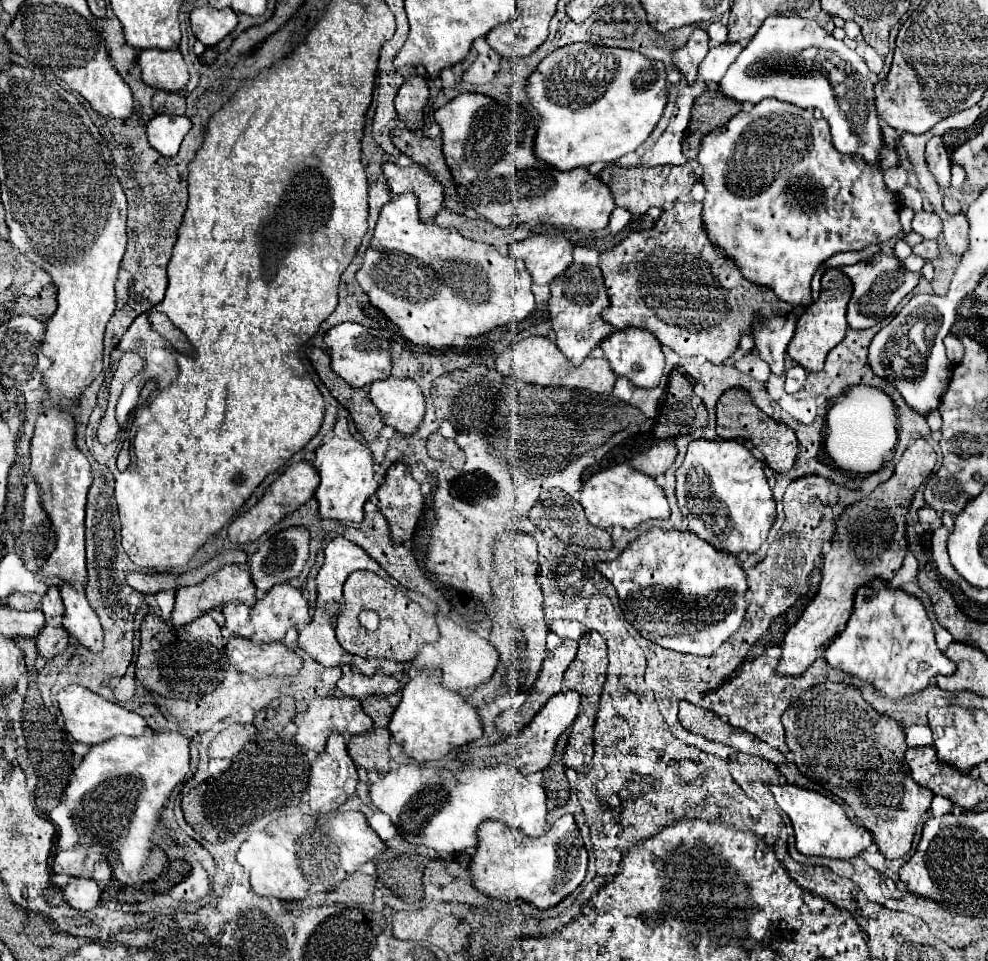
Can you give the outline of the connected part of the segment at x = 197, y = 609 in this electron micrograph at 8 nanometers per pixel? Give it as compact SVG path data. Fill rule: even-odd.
M235 563L223 565L215 575L207 577L199 585L177 589L175 609L171 613L171 623L175 627L187 625L191 621L195 621L201 613L207 613L207 611L211 611L215 607L221 607L221 605L227 605L227 603L233 603L233 601L241 601L245 605L255 605L255 601L257 601L255 593L257 593L257 589L255 589L255 583L253 583L253 579L251 579L247 569L243 569L241 565L235 565Z

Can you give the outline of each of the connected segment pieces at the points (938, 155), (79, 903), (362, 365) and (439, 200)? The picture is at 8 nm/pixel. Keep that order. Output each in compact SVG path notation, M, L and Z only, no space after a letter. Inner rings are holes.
M931 137L929 143L927 143L927 151L925 151L925 157L927 157L927 163L929 163L929 169L931 173L935 175L937 183L941 187L949 187L951 183L951 159L949 159L949 153L941 141L941 137Z
M71 877L63 889L63 897L67 903L75 903L75 909L89 911L99 903L101 889L97 881L91 881L89 877Z
M341 323L329 329L323 339L331 357L331 369L341 375L351 387L367 387L373 381L387 379L391 375L389 341L385 341L375 329L363 327L359 323Z
M385 163L383 173L387 177L389 189L393 195L413 191L419 199L419 217L429 223L435 219L435 215L443 207L443 187L439 181L435 181L435 175L431 175L427 169L411 163L409 167L399 167L395 163Z

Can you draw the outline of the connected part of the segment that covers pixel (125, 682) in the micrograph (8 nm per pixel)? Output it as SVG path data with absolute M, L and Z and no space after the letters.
M127 669L121 683L115 687L115 697L117 701L127 701L133 697L133 693L135 693L135 669Z

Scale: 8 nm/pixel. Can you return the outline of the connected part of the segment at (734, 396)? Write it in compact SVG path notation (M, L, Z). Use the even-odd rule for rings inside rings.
M741 389L725 391L725 409L717 409L717 433L721 439L739 439L739 441L753 443L753 447L761 453L765 465L777 473L789 471L797 455L795 431L779 421L773 421L763 411L759 411L751 395Z

